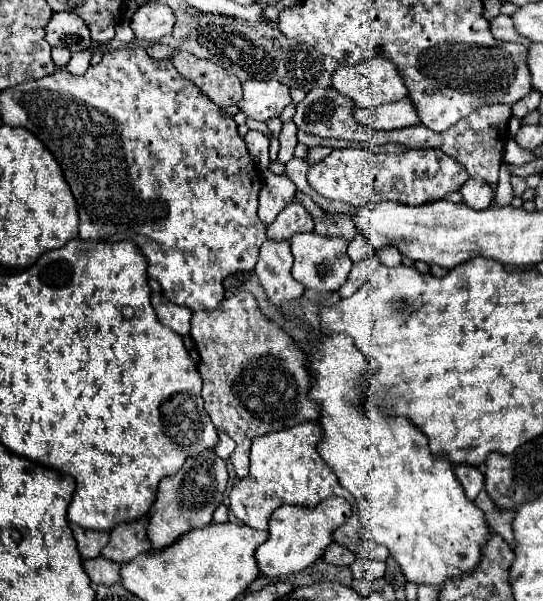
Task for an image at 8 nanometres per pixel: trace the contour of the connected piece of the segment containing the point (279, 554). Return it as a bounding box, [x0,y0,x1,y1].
[256,497,350,577]

